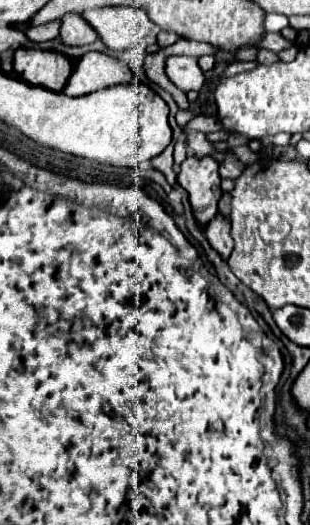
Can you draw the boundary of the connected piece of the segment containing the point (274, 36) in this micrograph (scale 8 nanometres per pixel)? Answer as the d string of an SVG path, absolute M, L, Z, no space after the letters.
M266 32L262 43L259 43L257 47L266 48L277 54L282 51L282 49L286 49L292 45L293 44L285 39L280 33Z

